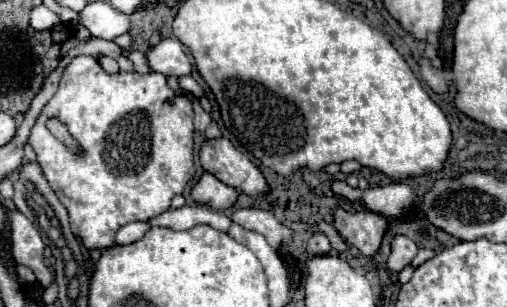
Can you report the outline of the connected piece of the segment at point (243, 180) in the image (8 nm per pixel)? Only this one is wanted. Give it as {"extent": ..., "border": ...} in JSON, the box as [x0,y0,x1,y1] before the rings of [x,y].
{"extent":[199,138,269,198],"border":[[[227,138],[207,140],[201,148],[199,160],[201,166],[223,184],[229,184],[251,198],[269,192],[269,184],[261,170],[245,154],[235,150]]]}

